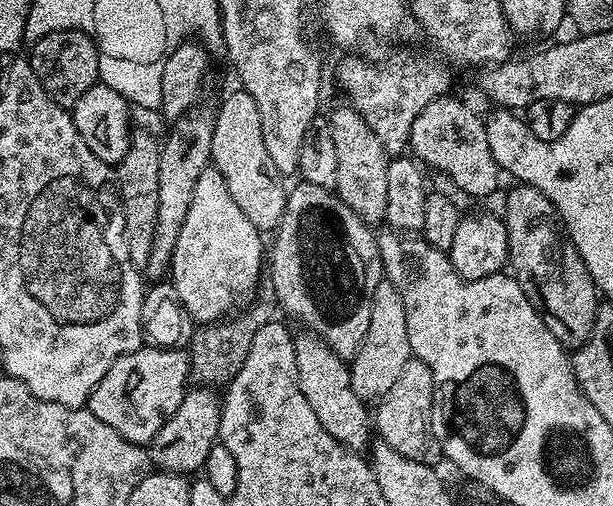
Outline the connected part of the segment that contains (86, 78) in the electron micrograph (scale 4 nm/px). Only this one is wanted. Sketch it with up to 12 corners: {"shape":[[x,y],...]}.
{"shape":[[55,29],[29,60],[53,103],[70,107],[99,81],[85,31]]}

